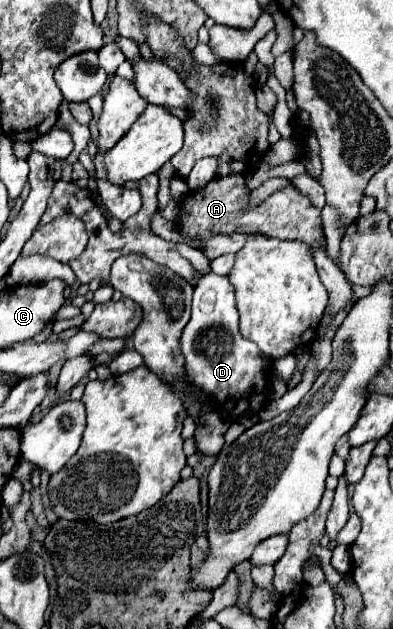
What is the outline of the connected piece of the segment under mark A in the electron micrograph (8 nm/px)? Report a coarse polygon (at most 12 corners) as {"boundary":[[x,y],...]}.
{"boundary":[[244,174],[180,200],[190,240],[258,232],[312,244],[320,210],[294,186],[250,206]]}

